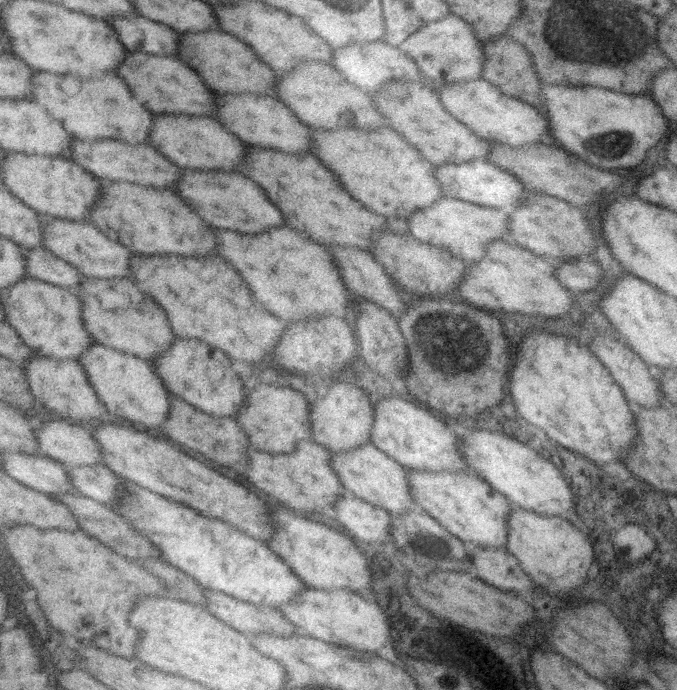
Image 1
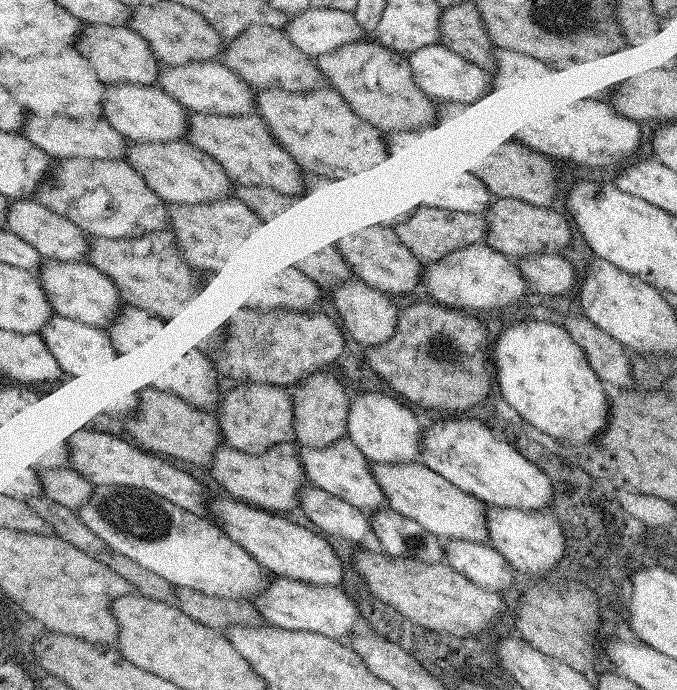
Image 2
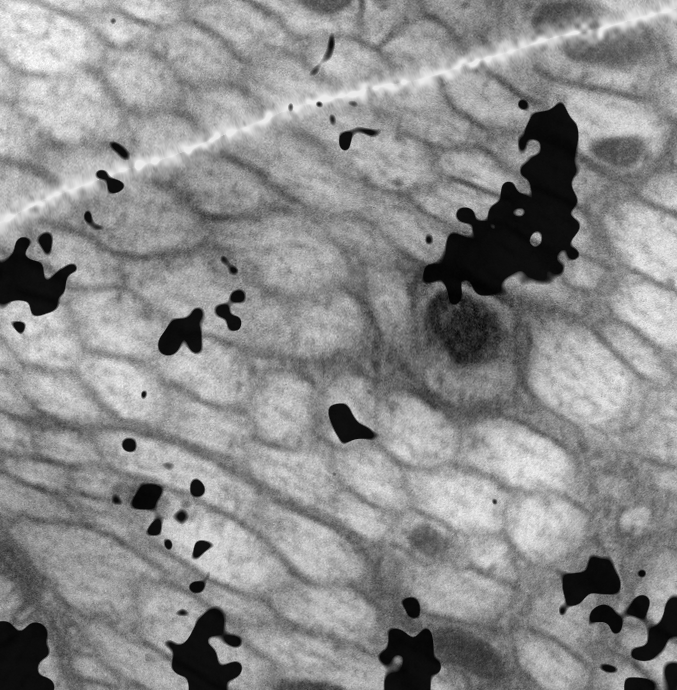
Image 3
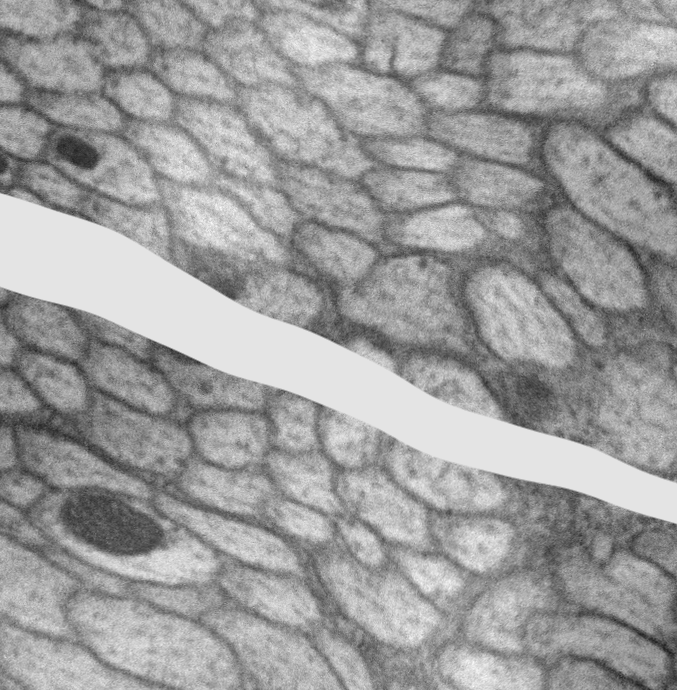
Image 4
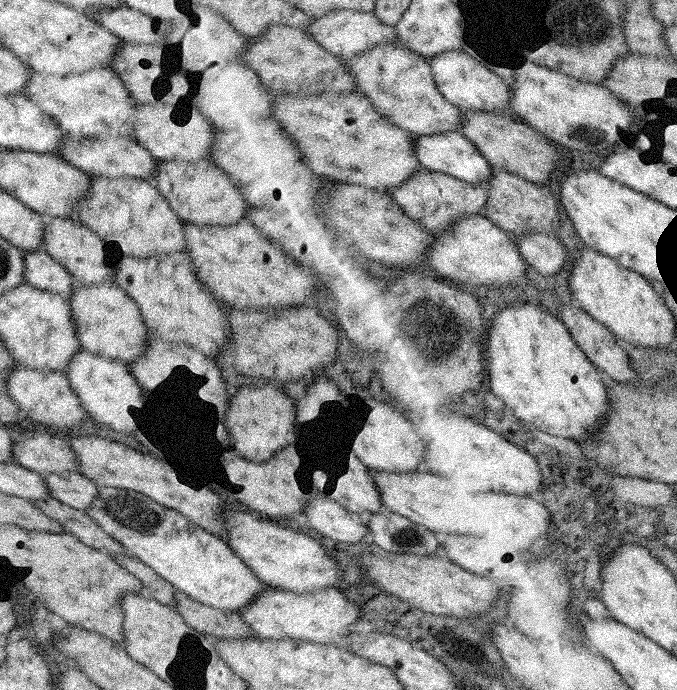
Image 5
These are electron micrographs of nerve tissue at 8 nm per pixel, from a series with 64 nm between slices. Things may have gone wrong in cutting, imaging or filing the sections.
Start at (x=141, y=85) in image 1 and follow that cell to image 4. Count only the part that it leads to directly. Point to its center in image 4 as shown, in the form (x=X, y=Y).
(x=115, y=40)

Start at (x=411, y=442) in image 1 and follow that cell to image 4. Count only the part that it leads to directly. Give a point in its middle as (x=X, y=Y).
(x=350, y=436)

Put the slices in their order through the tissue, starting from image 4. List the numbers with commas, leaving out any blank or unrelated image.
4, 2, 5, 3, 1

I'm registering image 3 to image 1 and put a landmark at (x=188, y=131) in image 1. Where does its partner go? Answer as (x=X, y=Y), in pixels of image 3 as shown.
(x=173, y=135)

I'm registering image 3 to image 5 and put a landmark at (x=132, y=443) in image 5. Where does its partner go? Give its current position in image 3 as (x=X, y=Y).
(x=142, y=429)

